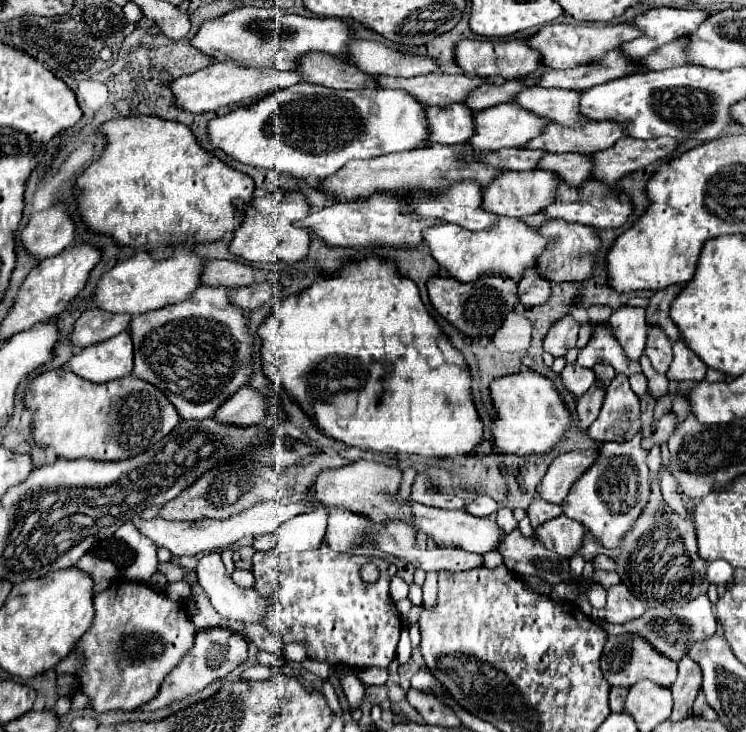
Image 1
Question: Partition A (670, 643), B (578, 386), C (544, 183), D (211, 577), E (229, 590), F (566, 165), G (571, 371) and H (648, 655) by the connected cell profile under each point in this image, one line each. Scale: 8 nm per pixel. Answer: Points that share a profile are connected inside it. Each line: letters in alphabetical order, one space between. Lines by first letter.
A
B G
C
D E
F
H

